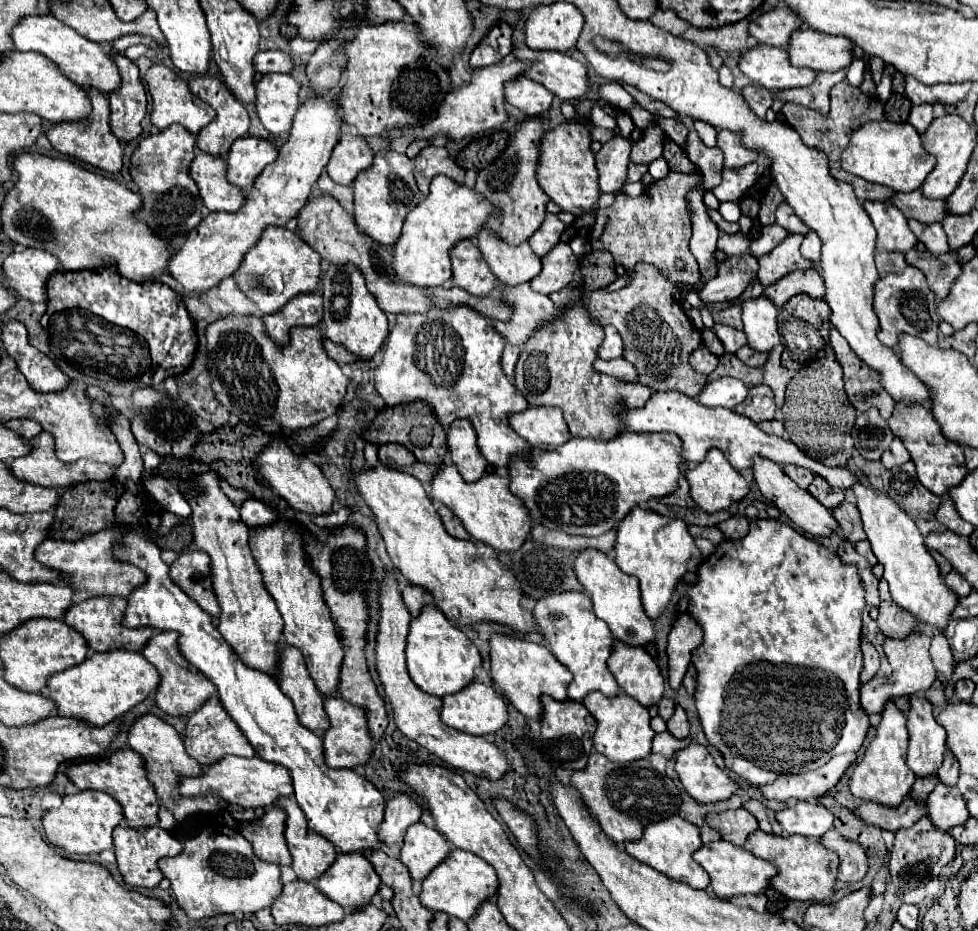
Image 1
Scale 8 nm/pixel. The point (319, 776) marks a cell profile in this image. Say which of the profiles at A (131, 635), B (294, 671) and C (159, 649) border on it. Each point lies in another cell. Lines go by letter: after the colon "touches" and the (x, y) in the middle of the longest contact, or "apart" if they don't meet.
A: touches (130, 626)
B: touches (294, 709)
C: touches (188, 660)

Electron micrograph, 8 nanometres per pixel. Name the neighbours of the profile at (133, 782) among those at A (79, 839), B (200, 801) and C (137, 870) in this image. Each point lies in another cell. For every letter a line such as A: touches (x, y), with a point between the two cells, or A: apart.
A: touches (108, 795)
B: touches (146, 770)
C: touches (139, 828)

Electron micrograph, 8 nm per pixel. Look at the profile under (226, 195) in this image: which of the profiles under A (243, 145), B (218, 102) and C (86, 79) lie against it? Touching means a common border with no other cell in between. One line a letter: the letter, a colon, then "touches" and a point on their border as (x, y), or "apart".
A: touches (229, 181)
B: touches (211, 153)
C: apart

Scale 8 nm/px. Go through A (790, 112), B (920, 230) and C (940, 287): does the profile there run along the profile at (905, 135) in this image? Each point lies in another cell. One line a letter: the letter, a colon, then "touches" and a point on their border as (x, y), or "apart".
A: touches (856, 174)
B: apart
C: apart

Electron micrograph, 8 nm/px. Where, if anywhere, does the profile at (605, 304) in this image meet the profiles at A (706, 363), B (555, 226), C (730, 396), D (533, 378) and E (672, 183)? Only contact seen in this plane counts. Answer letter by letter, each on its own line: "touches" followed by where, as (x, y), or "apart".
A: touches (690, 362)
B: apart
C: touches (701, 389)
D: touches (590, 314)
E: touches (656, 269)

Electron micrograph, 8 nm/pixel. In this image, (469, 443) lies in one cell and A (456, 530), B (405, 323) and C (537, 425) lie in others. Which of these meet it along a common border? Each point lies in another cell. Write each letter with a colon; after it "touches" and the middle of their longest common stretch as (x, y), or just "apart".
A: apart
B: touches (475, 434)
C: apart

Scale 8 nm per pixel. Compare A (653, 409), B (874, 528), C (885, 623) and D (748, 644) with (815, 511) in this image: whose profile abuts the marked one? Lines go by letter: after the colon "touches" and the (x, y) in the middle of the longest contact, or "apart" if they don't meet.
A: touches (765, 458)
B: apart
C: apart
D: touches (808, 535)

